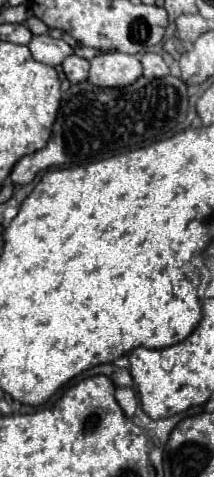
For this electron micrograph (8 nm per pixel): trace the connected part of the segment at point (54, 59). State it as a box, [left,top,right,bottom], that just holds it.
[28,35,72,65]

